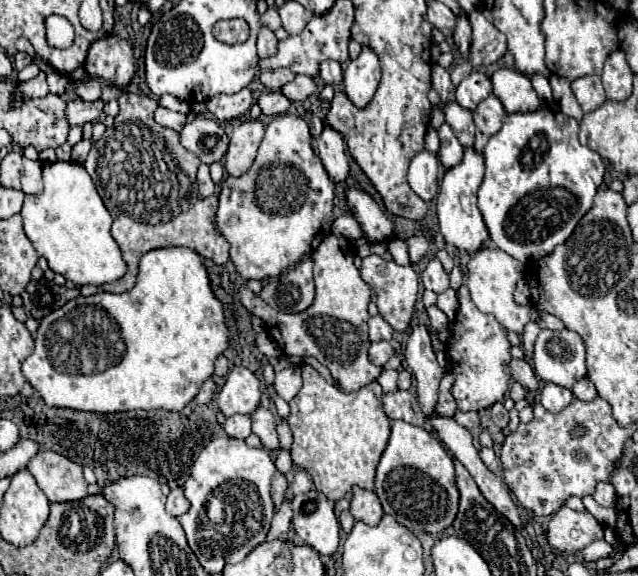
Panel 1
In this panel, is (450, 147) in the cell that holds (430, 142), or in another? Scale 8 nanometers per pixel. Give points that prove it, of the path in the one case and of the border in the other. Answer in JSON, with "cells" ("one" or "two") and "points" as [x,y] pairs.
{"cells":"two","points":[[437,130],[440,139],[440,149],[437,155]]}

